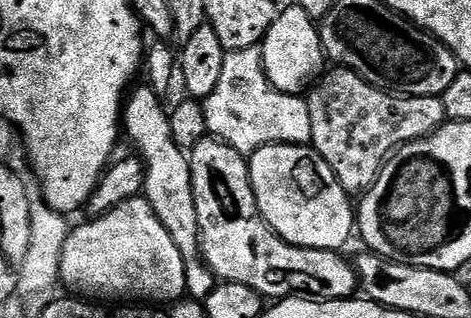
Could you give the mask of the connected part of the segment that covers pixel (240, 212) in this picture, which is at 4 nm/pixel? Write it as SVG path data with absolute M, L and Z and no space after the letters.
M213 138L196 142L196 146L189 149L188 155L192 170L192 194L196 198L196 214L200 218L202 231L202 259L206 261L207 269L218 275L219 281L244 282L244 286L252 286L252 290L264 298L317 298L346 302L359 291L355 265L351 261L349 264L342 254L328 248L298 248L280 239L266 225L266 220L258 212L247 157L241 156L222 140Z

